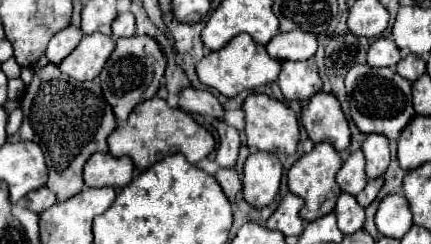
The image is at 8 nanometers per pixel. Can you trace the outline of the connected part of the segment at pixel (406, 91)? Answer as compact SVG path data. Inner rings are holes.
M355 64L345 76L345 88L349 96L349 114L363 134L379 132L389 140L397 140L401 130L415 116L411 82L401 78L393 68L369 68L367 64Z

